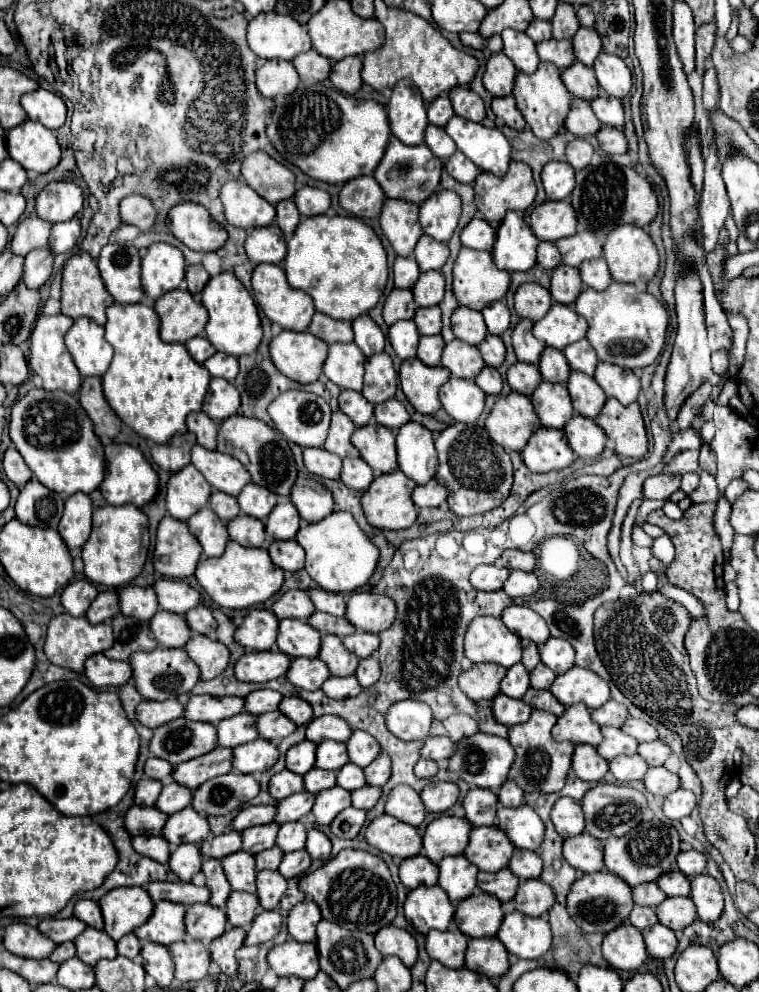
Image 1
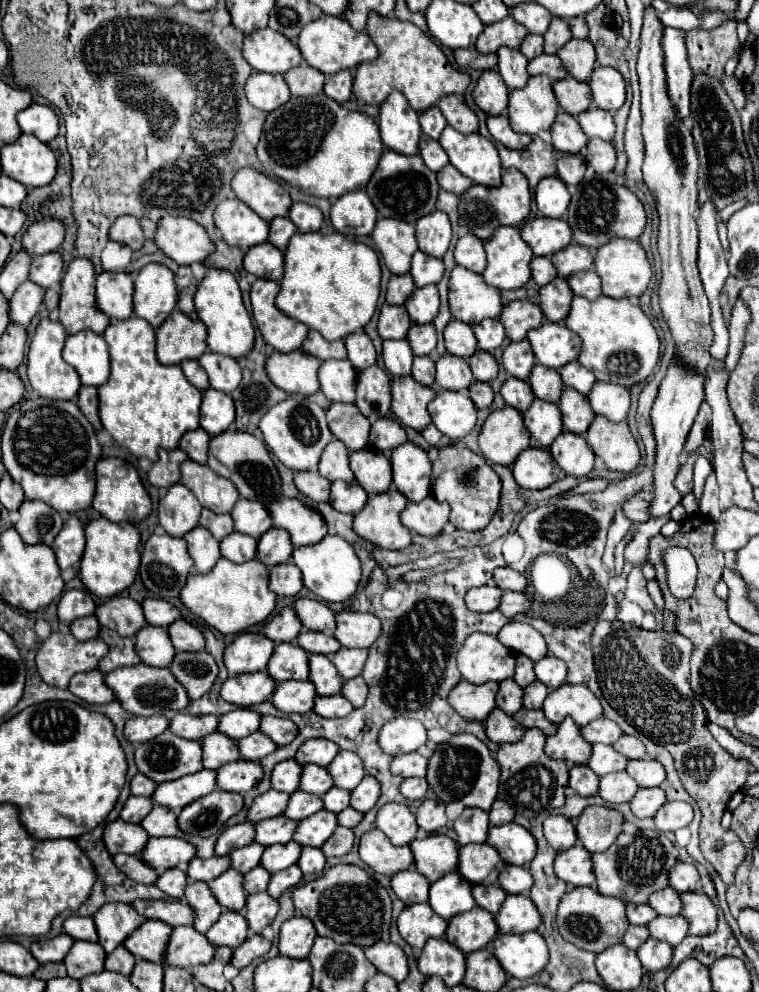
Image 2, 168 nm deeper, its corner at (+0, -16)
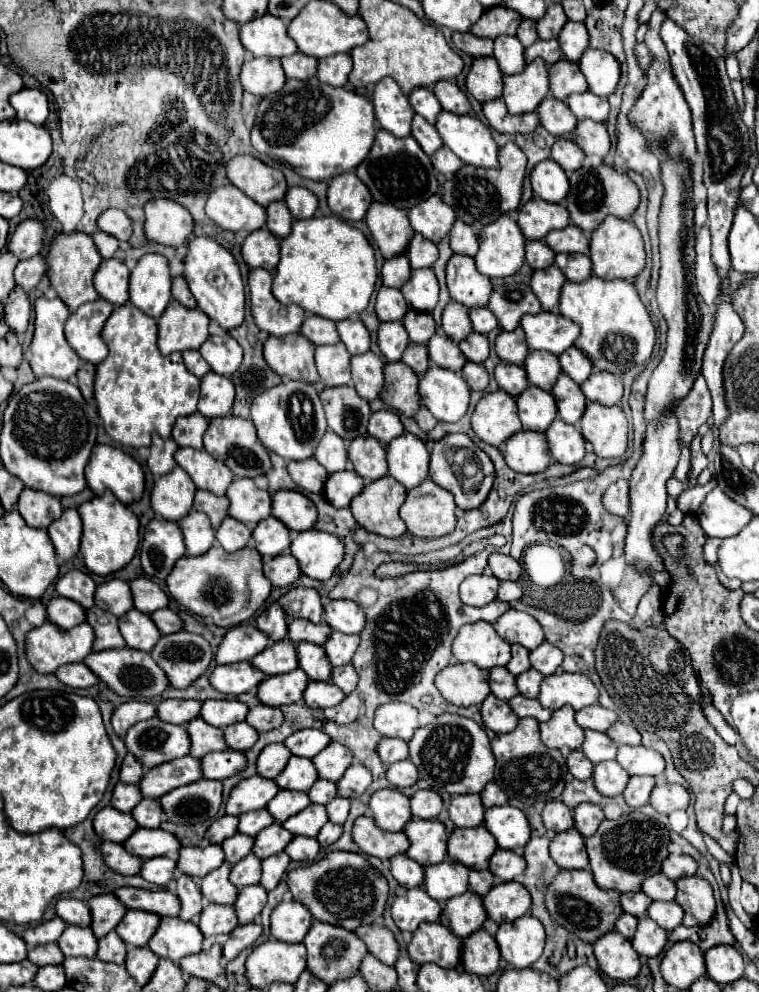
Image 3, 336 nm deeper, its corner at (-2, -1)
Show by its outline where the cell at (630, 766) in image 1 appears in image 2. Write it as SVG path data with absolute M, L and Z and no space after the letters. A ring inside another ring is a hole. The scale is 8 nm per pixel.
M627 772L607 774L601 778L601 784L599 784L599 794L609 804L631 802L637 790L639 790L637 782Z

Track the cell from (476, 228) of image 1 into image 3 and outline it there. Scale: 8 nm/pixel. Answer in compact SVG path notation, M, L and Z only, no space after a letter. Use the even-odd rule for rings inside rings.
M455 221L455 225L451 227L451 233L449 233L449 245L453 249L453 253L459 253L459 255L469 255L473 257L479 249L479 241L477 241L477 235L473 233L473 229L463 223L463 221Z

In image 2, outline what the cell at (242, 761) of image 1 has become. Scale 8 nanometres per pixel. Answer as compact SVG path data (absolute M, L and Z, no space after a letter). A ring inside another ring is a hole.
M251 760L229 762L217 770L217 788L229 792L245 794L261 780L263 780L263 768L259 762Z

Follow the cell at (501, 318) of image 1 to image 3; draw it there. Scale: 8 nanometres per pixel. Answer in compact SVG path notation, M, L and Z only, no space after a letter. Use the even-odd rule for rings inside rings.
M479 307L479 309L469 309L469 319L473 323L473 331L487 335L491 329L495 329L497 317L487 309L487 307Z

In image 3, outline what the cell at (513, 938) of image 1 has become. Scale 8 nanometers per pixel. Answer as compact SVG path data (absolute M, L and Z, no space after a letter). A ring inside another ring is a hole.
M523 915L517 921L499 925L495 939L501 957L511 967L523 969L531 967L541 957L545 945L545 929L535 917Z

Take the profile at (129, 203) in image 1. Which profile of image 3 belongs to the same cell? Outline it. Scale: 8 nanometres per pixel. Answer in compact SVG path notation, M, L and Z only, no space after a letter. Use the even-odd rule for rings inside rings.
M107 209L107 211L99 217L97 225L99 225L99 229L101 229L103 233L113 235L113 237L119 239L119 241L129 241L131 231L133 231L131 219L129 219L121 209Z

